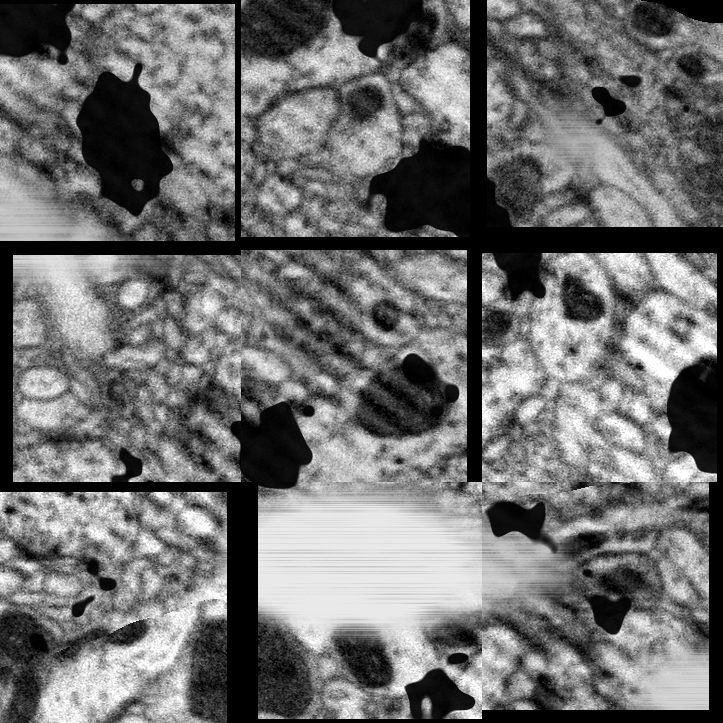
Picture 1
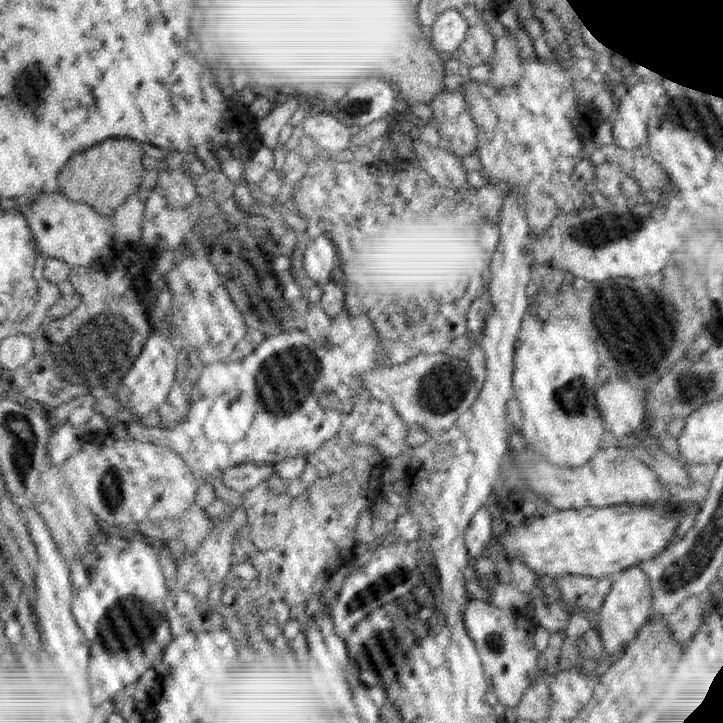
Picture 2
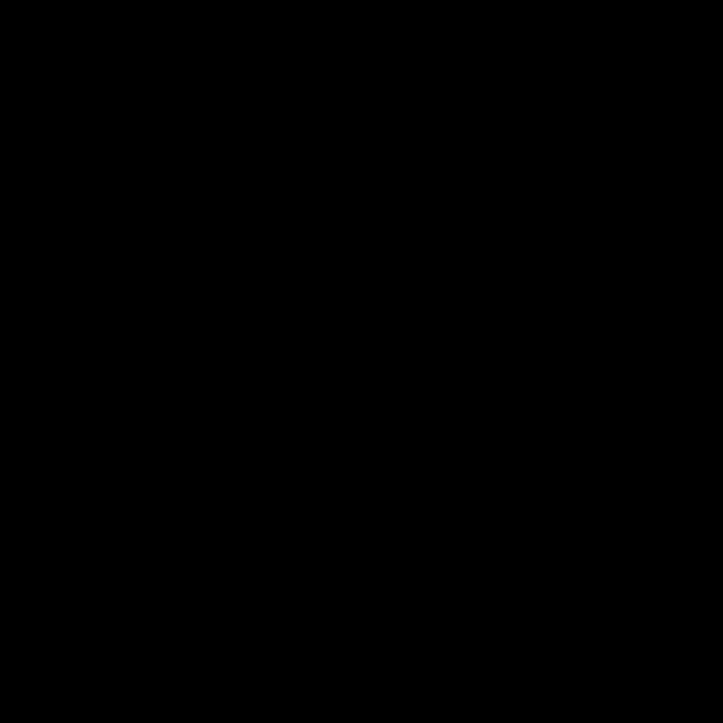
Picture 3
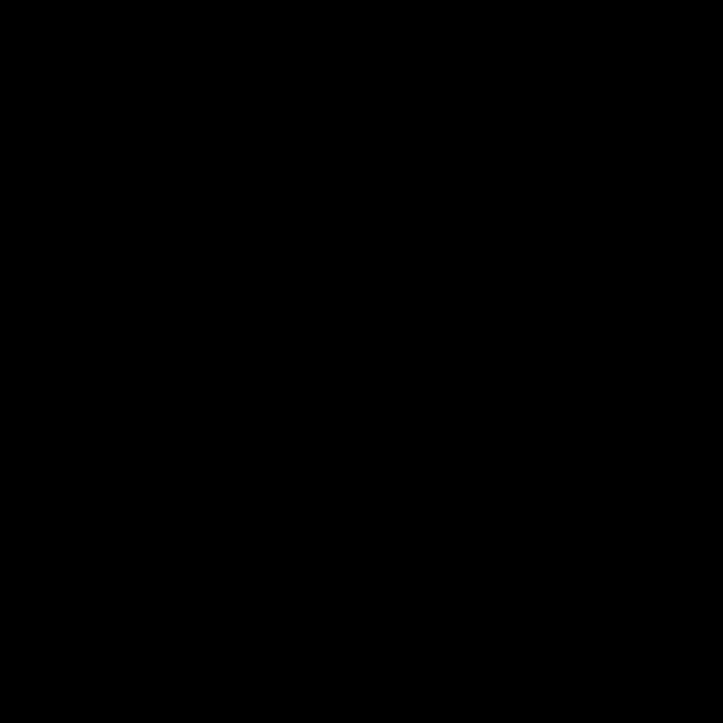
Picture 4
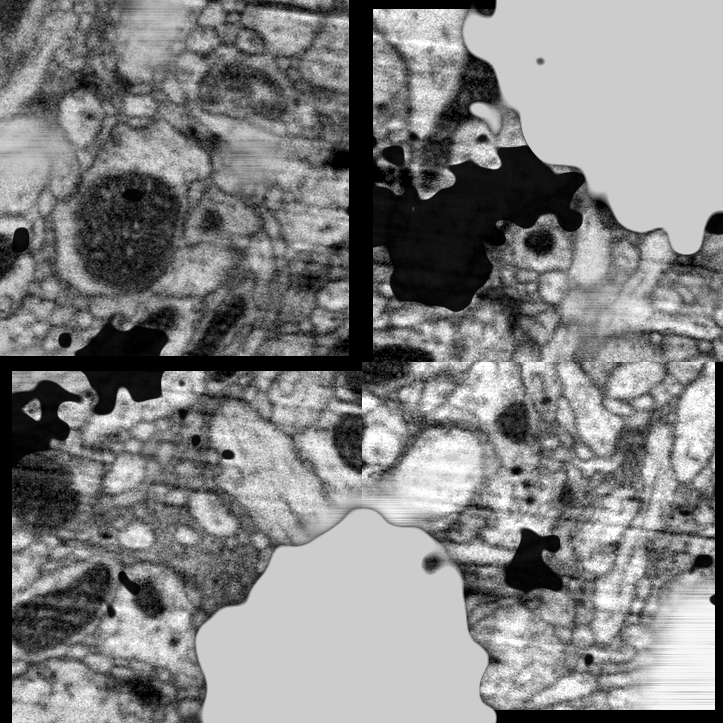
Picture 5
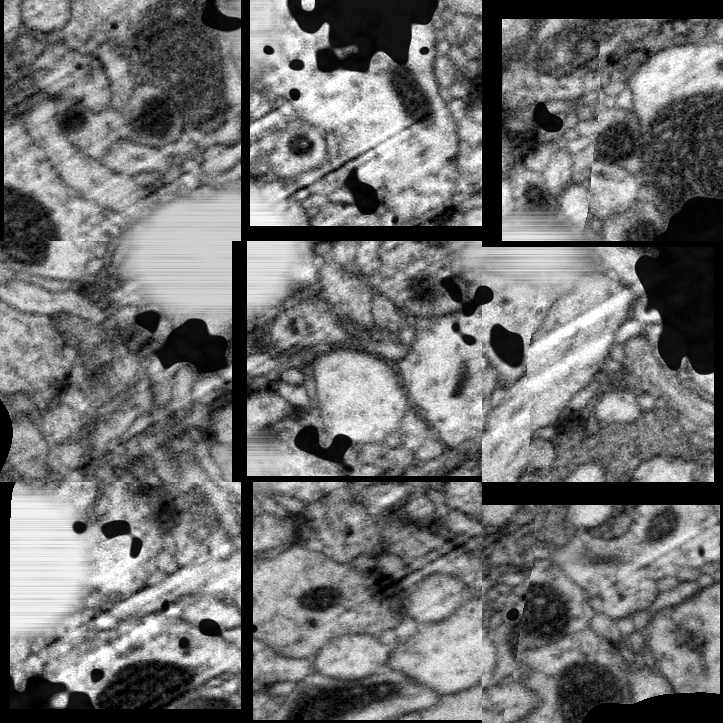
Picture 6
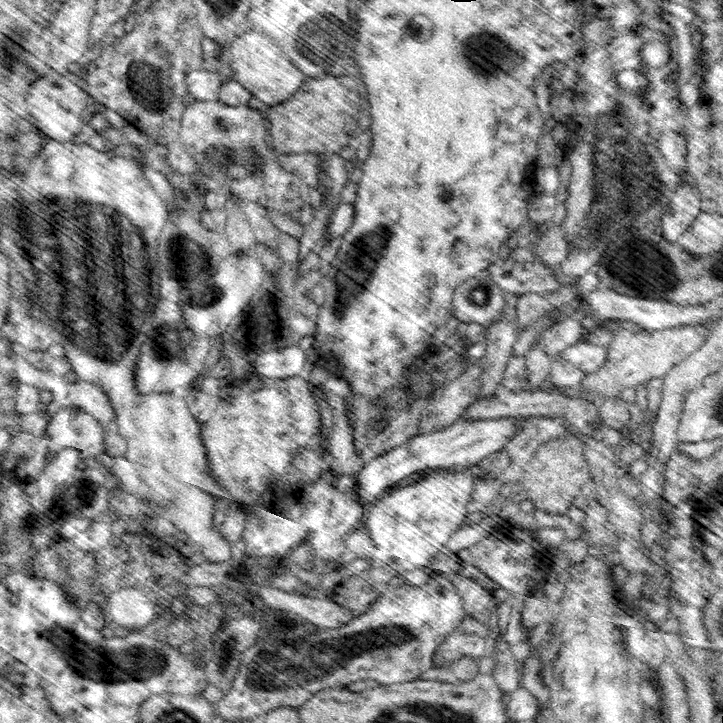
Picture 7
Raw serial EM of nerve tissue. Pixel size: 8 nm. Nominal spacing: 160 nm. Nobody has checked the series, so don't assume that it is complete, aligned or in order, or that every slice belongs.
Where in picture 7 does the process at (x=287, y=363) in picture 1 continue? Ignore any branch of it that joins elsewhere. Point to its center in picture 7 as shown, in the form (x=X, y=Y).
(x=284, y=363)

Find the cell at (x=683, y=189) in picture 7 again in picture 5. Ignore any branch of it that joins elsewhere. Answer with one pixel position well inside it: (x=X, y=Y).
(x=631, y=313)

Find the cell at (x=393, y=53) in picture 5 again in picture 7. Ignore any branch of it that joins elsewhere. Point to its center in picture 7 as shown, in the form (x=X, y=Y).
(x=319, y=118)

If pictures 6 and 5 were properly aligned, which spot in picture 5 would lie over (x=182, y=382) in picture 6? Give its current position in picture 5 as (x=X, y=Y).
(x=608, y=441)

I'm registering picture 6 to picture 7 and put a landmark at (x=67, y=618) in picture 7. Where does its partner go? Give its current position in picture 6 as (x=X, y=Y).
(x=654, y=512)

